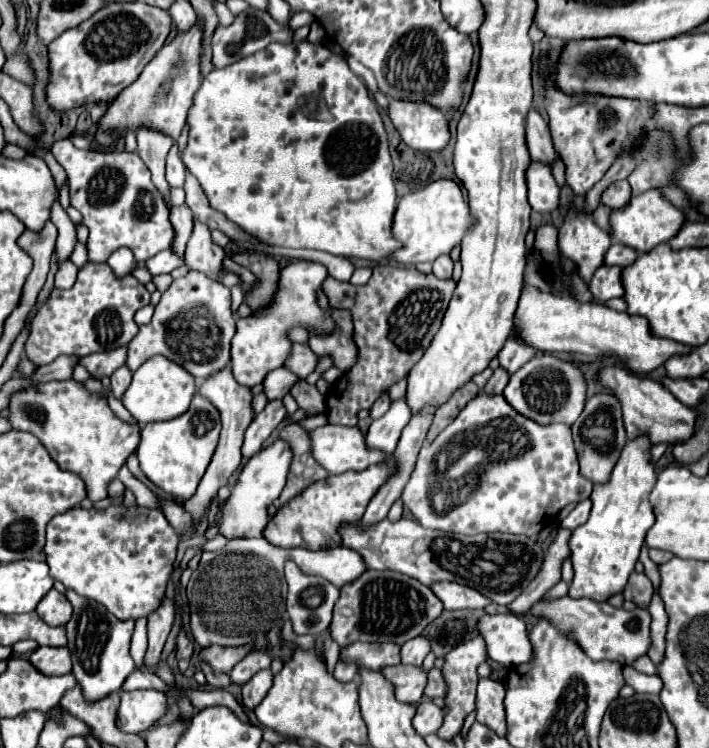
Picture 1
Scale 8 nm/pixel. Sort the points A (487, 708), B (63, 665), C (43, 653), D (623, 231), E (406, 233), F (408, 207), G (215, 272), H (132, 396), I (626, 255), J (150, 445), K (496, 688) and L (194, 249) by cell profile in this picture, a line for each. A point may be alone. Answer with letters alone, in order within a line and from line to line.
A K
B C
D
E F
G L
H
I
J

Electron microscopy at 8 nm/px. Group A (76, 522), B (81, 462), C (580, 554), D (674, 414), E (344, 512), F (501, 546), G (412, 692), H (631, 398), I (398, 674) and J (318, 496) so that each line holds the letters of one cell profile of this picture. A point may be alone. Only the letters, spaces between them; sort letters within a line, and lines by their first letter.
A
B
C
D H
E J
F
G I

